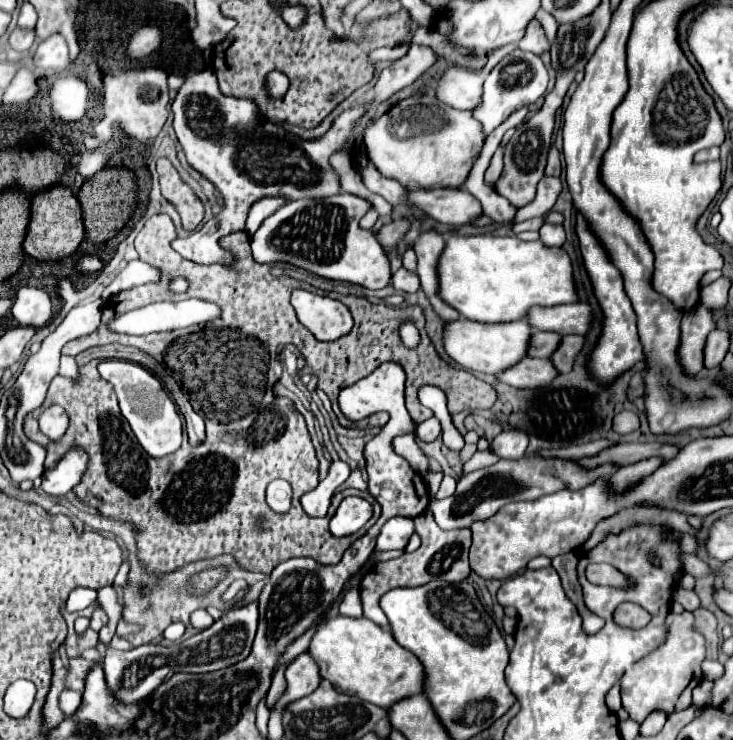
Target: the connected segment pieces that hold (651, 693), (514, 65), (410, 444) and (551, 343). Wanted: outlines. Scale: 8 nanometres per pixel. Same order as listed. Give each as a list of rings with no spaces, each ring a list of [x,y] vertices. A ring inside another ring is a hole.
[[[684,611],[680,615],[668,613],[668,637],[660,647],[656,647],[648,657],[642,657],[632,667],[628,667],[620,677],[622,707],[630,713],[630,719],[644,721],[652,711],[662,709],[672,715],[692,705],[692,689],[702,679],[700,663],[706,657],[704,637],[692,629],[694,617]]]
[[[516,49],[512,53],[512,57],[508,59],[508,55],[490,71],[490,75],[486,77],[484,83],[484,93],[482,93],[482,101],[480,105],[472,111],[474,117],[482,123],[484,129],[484,137],[488,137],[500,123],[504,123],[516,109],[524,107],[524,105],[532,105],[536,99],[540,99],[546,91],[548,85],[548,71],[542,63],[540,57],[532,55],[532,53],[522,53],[520,49]]]
[[[414,435],[394,437],[392,439],[392,449],[400,457],[404,457],[412,465],[412,469],[416,469],[418,473],[426,473],[428,471],[428,459],[422,453],[422,449],[416,445],[416,437]]]
[[[534,329],[532,341],[528,343],[528,355],[530,357],[550,357],[552,351],[558,347],[558,343],[560,343],[560,335]]]

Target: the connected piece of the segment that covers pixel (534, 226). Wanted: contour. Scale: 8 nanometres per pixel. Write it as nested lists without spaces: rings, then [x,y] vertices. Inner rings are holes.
[[[534,217],[528,221],[522,221],[518,225],[514,225],[514,233],[522,233],[522,231],[540,231],[540,227],[544,225],[544,217]]]

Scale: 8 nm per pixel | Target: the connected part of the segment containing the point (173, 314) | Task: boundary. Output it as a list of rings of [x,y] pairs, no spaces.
[[[200,299],[150,303],[146,307],[128,311],[126,315],[114,319],[110,323],[110,329],[116,333],[146,335],[156,331],[172,331],[178,327],[188,327],[200,321],[206,323],[206,321],[212,321],[218,313],[220,309],[216,305],[200,301]]]

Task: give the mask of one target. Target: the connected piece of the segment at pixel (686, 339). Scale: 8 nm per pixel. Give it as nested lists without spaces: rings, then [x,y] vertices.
[[[698,305],[694,313],[684,313],[680,325],[678,359],[680,359],[680,367],[684,369],[684,373],[688,373],[688,377],[694,377],[704,369],[702,349],[706,335],[714,327],[716,327],[714,315],[704,305]]]

